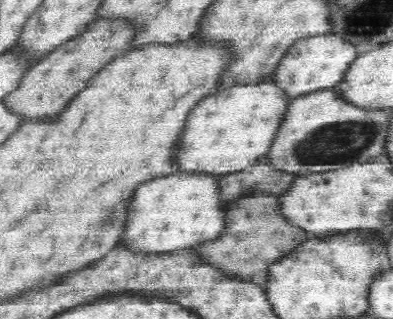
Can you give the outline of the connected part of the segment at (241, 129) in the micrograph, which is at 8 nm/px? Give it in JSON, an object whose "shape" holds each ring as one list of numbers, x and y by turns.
{"shape":[[272,78,258,84,236,85,224,92,216,92,214,96,204,96,190,110,168,162,172,162,180,172,216,178,262,161,288,100,272,83]]}

